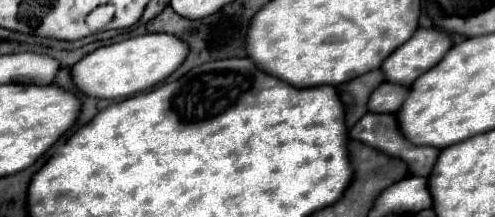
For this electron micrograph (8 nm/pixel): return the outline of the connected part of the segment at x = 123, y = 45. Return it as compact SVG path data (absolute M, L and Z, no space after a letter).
M166 33L140 35L92 51L70 69L70 77L72 83L88 97L124 99L134 93L142 93L154 87L156 83L164 81L166 77L170 77L182 65L186 55L188 55L186 43L174 35Z

